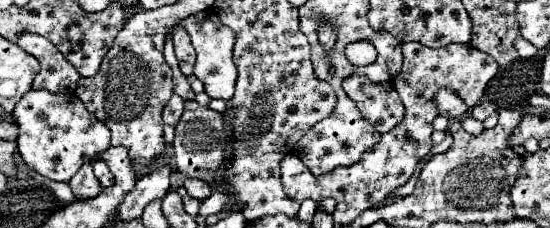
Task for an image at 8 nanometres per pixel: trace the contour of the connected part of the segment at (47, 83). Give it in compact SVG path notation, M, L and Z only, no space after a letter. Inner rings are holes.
M23 33L19 37L19 45L27 53L35 55L41 65L41 71L33 81L33 89L47 89L51 93L75 93L81 75L63 55L59 55L59 49L55 49L51 41L41 35Z

